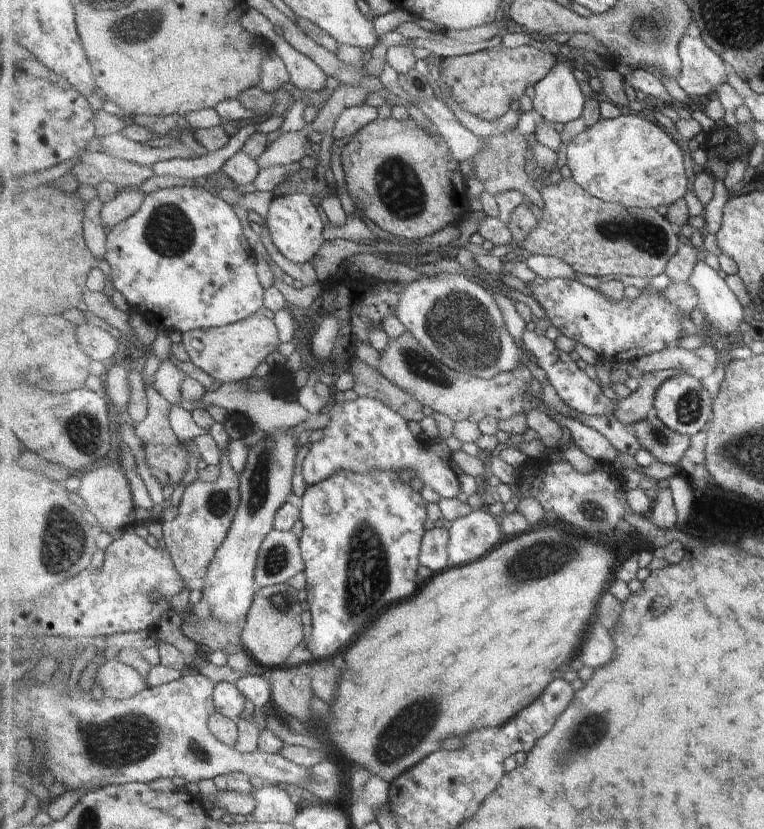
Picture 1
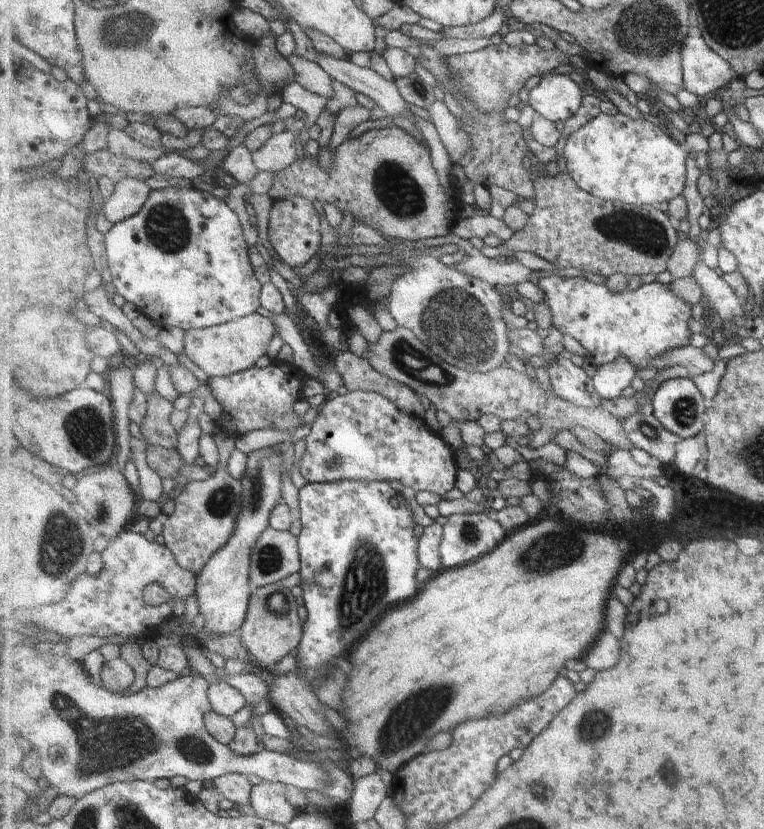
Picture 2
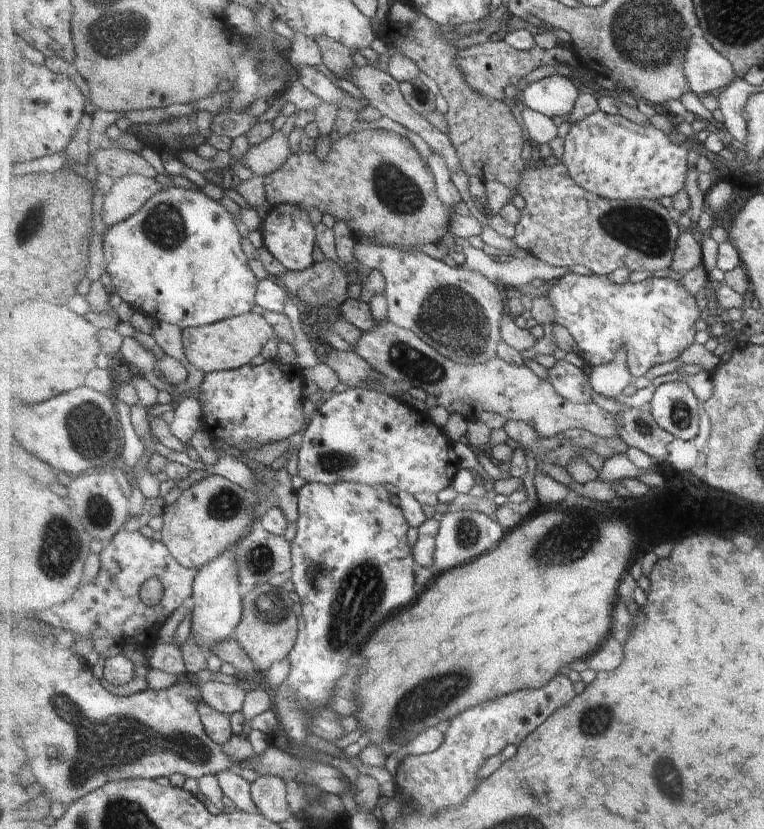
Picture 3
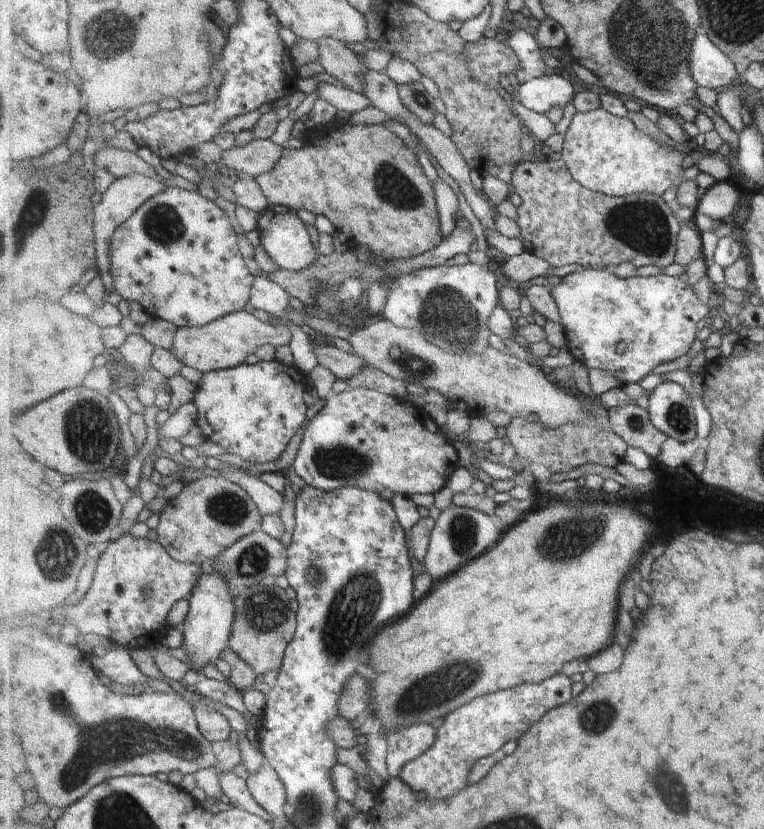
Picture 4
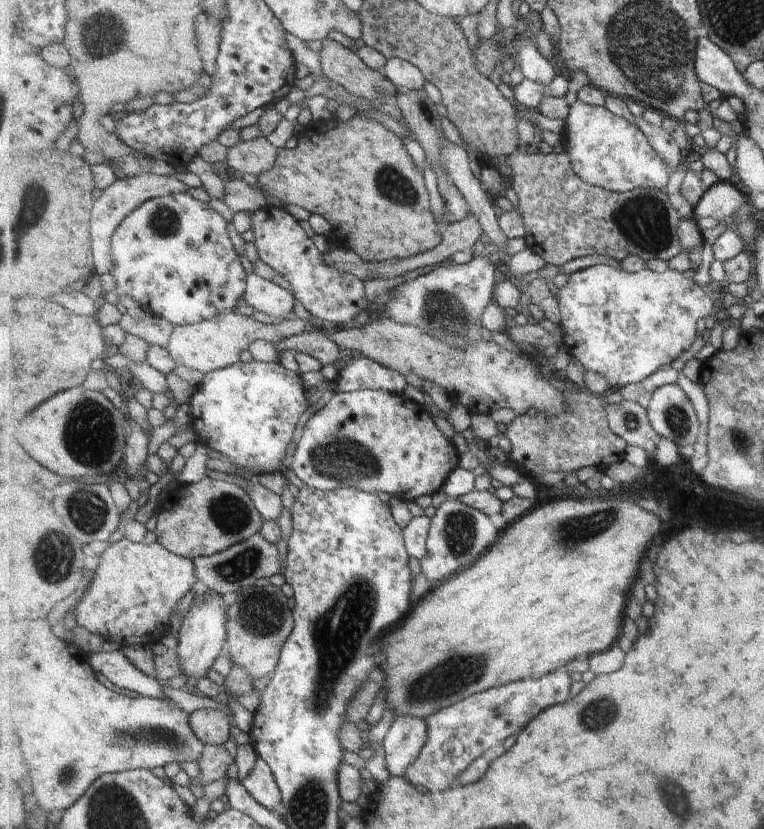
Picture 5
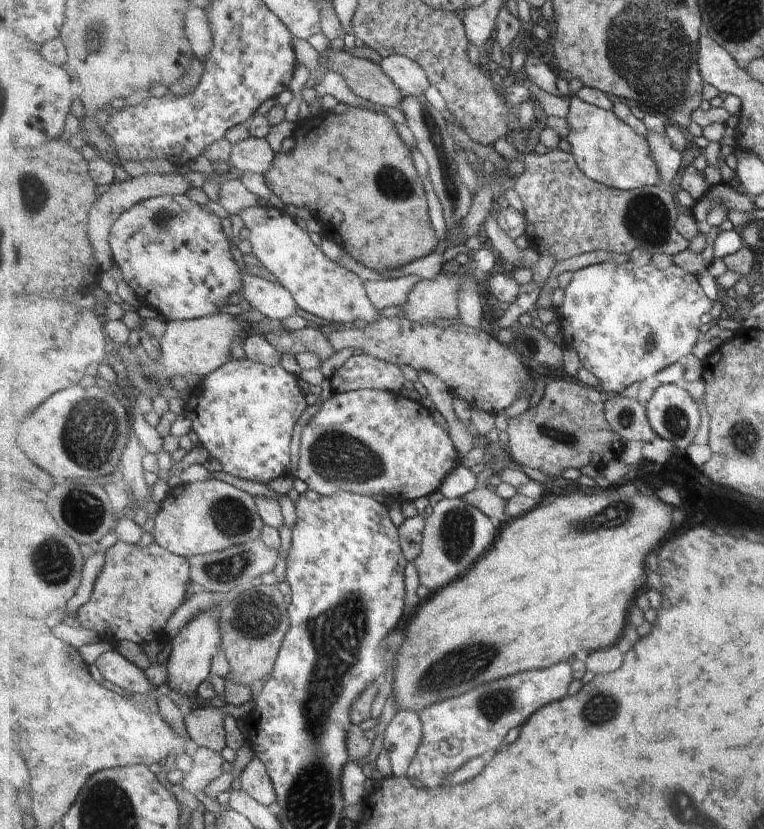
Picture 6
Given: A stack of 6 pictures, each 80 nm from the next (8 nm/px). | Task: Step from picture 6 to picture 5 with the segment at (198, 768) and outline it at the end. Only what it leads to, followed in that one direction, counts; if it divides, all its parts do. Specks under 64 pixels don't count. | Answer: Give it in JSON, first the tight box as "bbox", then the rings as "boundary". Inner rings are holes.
{"bbox":[190,744,235,787],"boundary":[[[208,744],[205,746],[205,752],[203,752],[201,760],[197,760],[197,764],[201,768],[201,778],[191,779],[190,784],[203,787],[215,780],[226,778],[227,770],[234,762],[235,757],[231,756],[223,745],[213,746]]]}

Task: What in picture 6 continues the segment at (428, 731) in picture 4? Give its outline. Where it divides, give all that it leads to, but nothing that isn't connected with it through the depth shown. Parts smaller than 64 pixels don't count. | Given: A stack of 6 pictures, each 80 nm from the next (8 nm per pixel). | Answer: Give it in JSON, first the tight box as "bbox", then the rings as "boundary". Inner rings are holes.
{"bbox":[382,710,423,778],"boundary":[[[399,710],[385,728],[382,749],[389,750],[394,777],[408,778],[411,762],[422,745],[423,724],[413,710]]]}

